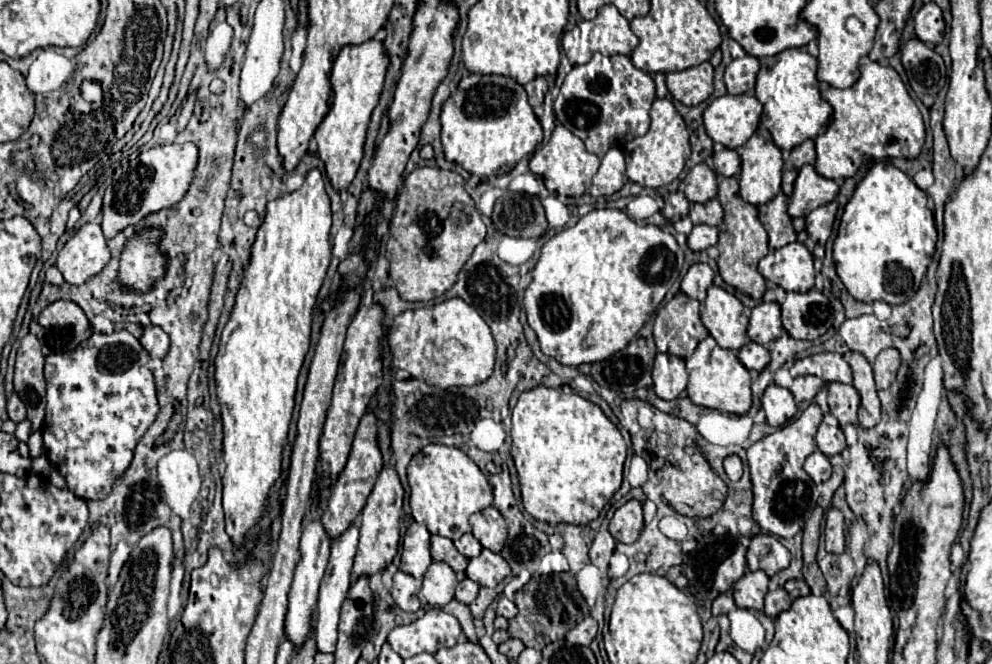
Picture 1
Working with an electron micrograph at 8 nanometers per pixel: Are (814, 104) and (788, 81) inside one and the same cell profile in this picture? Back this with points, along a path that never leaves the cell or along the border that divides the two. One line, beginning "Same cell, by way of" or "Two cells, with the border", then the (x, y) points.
Same cell, by way of (801, 93)

